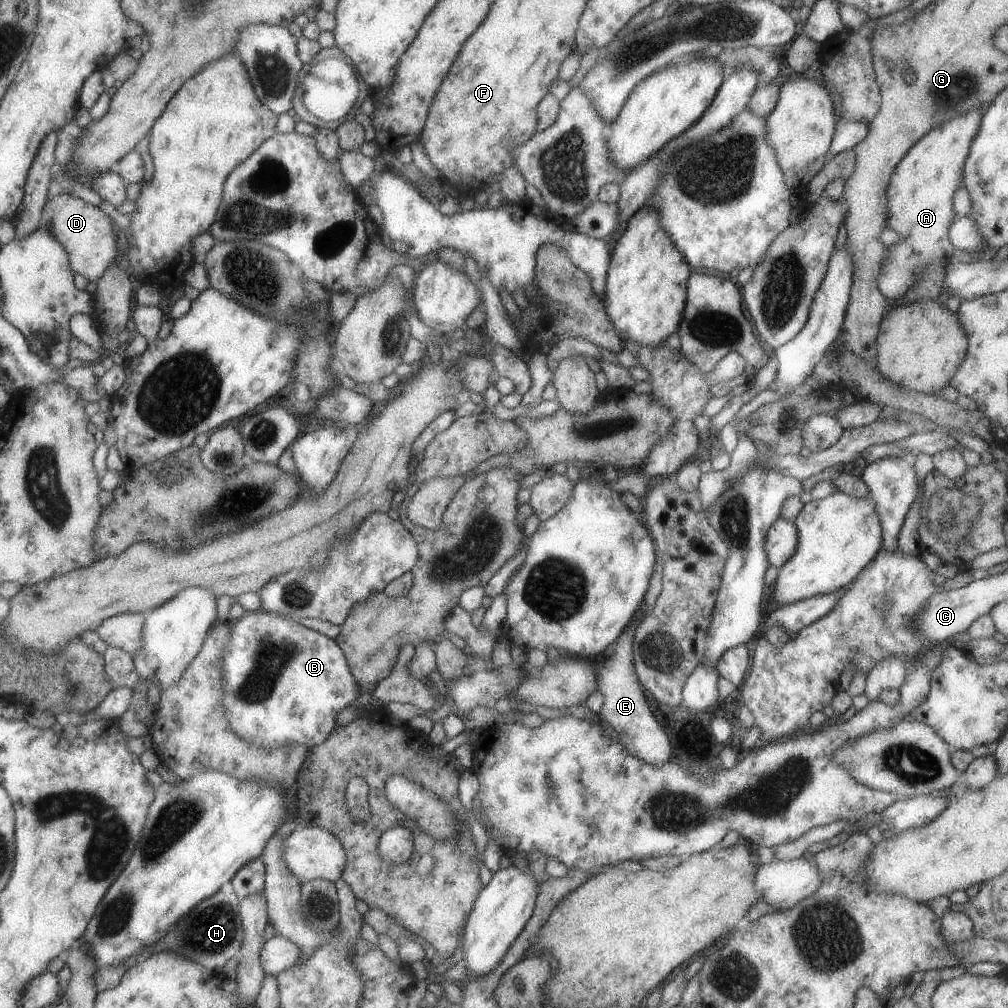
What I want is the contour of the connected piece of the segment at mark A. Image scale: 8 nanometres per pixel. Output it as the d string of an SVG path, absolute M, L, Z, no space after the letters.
M972 109L965 115L934 127L910 148L894 169L887 188L887 226L900 234L900 240L886 247L887 255L879 270L878 288L886 298L901 299L919 279L923 278L925 270L930 265L940 263L947 266L953 260L952 253L956 248L949 237L950 223L957 214L953 207L953 196L957 188L963 184L965 162L972 141L980 130L983 112Z

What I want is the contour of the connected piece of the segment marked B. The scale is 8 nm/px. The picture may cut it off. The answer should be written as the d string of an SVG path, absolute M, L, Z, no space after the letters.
M262 610L247 611L231 624L231 641L225 646L222 662L223 705L231 730L263 749L284 743L298 743L309 749L324 742L336 727L338 713L362 694L340 645L298 621Z

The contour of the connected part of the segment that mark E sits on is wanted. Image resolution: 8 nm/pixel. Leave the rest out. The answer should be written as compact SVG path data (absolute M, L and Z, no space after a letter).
M638 613L634 620L622 631L616 642L615 650L606 653L603 659L594 662L593 670L596 672L597 690L605 698L599 718L613 726L622 744L630 754L652 766L669 763L672 758L668 734L650 710L646 700L644 687L641 685L635 671L635 656L633 640L635 630L642 622L644 616Z

